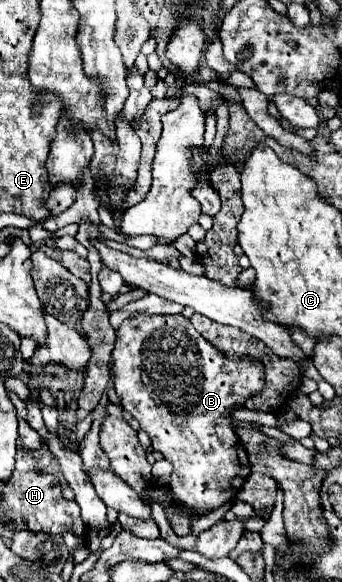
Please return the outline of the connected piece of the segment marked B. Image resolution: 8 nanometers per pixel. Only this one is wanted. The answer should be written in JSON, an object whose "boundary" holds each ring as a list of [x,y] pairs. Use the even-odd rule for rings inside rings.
{"boundary":[[[131,315],[117,329],[113,359],[115,391],[121,407],[139,421],[139,427],[151,437],[151,447],[173,465],[173,475],[167,485],[167,491],[173,497],[173,505],[167,509],[169,523],[177,535],[189,535],[191,521],[233,501],[251,473],[247,453],[245,449],[241,451],[241,443],[235,435],[231,413],[241,409],[249,395],[257,395],[257,391],[261,391],[265,385],[265,371],[257,361],[235,361],[221,355],[217,347],[203,339],[183,315]]]}

